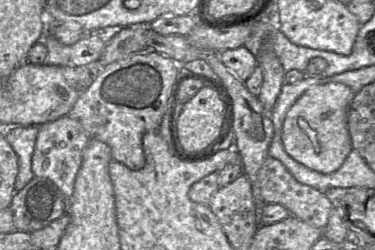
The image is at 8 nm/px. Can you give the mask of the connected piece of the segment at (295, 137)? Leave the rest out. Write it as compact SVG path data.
M333 82L305 91L288 110L283 123L281 137L285 151L312 170L323 174L337 171L353 149L347 115L354 95L349 86Z

